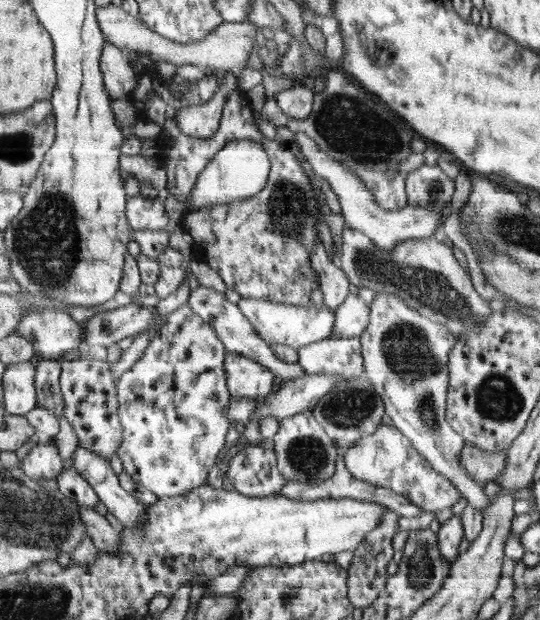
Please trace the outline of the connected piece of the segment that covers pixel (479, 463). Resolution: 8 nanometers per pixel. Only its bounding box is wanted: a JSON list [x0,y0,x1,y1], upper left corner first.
[461,442,507,482]

